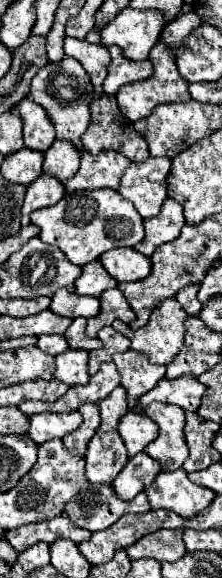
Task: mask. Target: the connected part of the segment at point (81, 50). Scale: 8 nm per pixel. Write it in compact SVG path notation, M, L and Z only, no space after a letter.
M66 37L64 39L64 53L82 63L82 67L86 69L86 73L90 75L90 81L94 85L96 99L102 97L102 81L106 79L106 69L110 63L108 49L102 45L92 45L86 39L80 41L80 39Z

